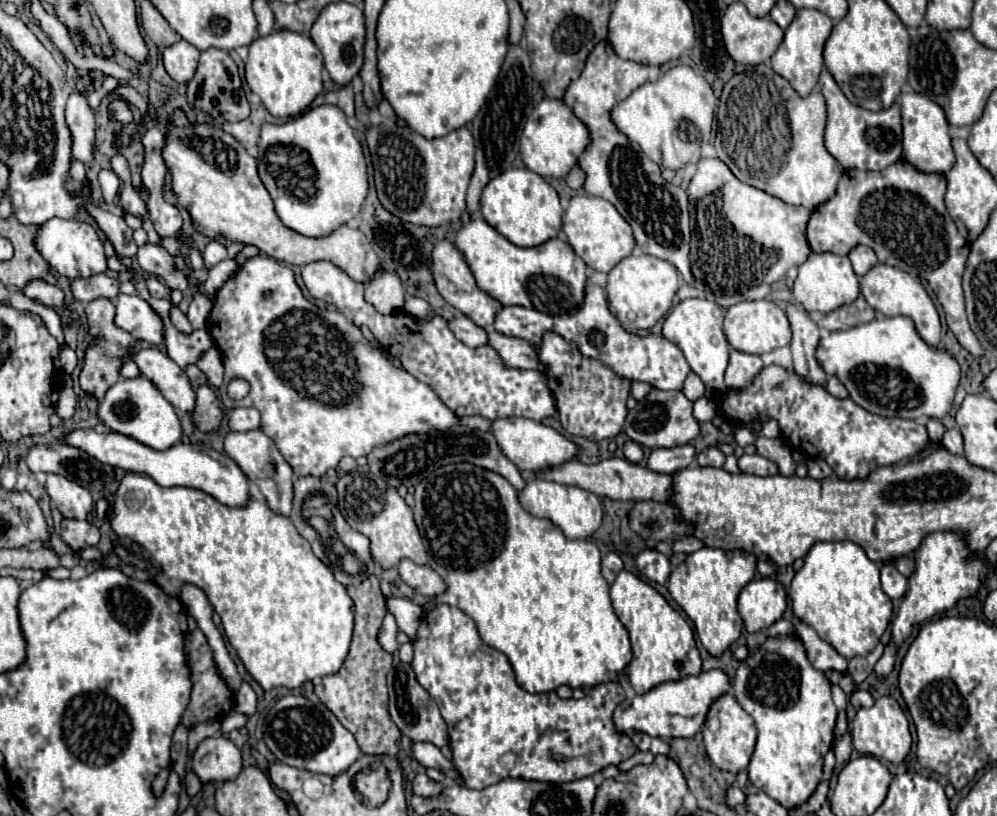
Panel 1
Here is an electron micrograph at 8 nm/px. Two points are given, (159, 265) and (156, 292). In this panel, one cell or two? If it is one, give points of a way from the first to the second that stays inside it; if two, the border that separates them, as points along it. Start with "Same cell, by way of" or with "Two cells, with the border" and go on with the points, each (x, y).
Two cells, with the border (146, 276), (155, 275), (157, 278), (159, 278), (159, 280), (162, 280), (172, 291)

